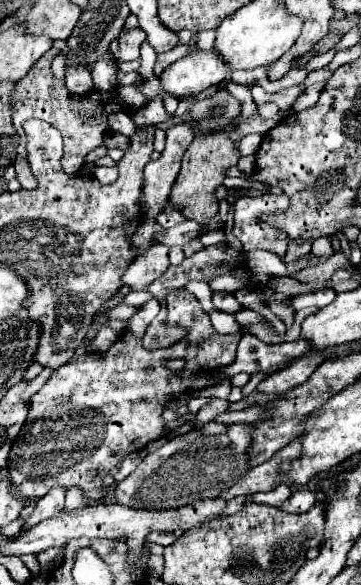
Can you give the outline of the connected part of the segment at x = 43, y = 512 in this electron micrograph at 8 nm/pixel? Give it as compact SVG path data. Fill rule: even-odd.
M62 486L50 488L50 492L38 500L34 512L30 514L30 518L24 524L24 530L30 528L32 524L38 524L38 522L62 512L64 510L64 494L66 494L66 488L62 488Z

